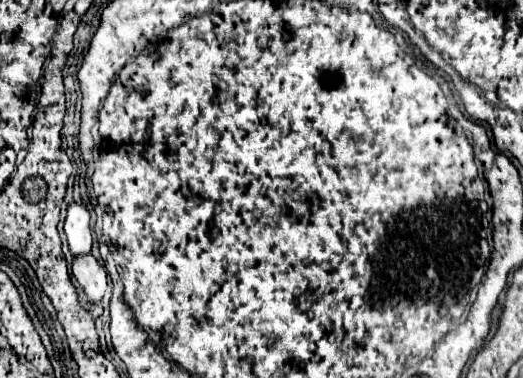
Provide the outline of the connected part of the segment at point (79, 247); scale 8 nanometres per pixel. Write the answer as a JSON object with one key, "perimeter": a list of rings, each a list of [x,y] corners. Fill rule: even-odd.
{"perimeter":[[[72,203],[68,207],[64,233],[66,233],[72,257],[80,257],[80,255],[90,253],[92,235],[90,235],[90,213],[86,207],[82,207],[78,203]]]}

